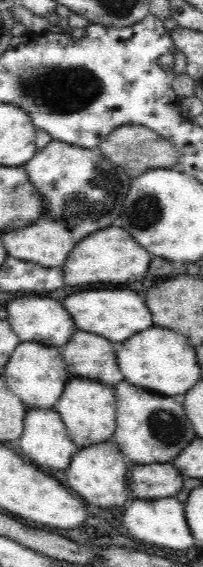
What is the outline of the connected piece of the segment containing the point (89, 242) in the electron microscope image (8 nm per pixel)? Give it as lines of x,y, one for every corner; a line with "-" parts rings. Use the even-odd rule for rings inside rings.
116,226
98,230
83,238
72,249
62,265
66,286
86,286
86,284
132,284
146,276
150,266
150,254
130,238
125,228
-
134,278
134,280
126,280

